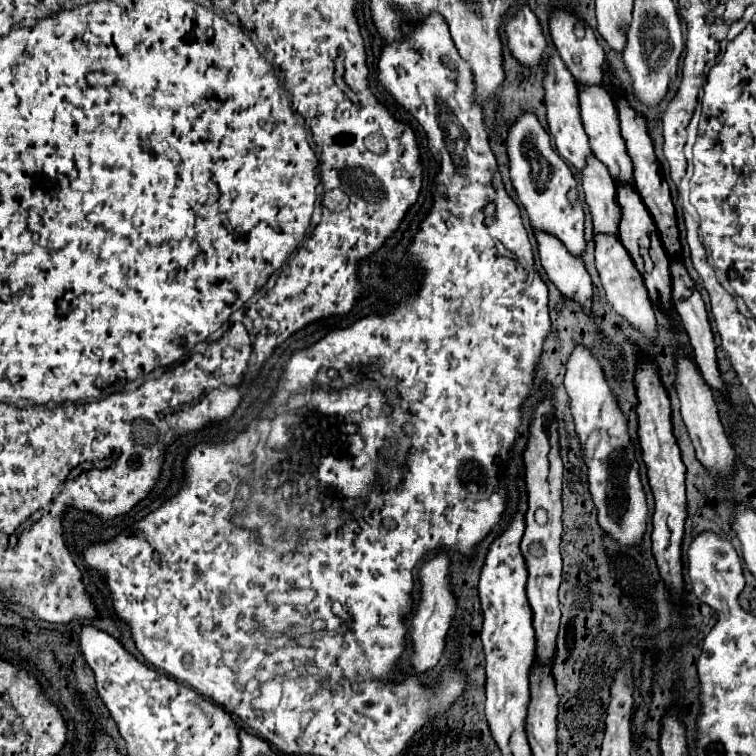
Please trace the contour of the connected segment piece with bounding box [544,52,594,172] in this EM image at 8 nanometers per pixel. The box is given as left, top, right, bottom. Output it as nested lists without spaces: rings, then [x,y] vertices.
[[[556,52],[546,60],[546,64],[548,64],[548,70],[546,70],[546,78],[544,78],[544,88],[546,88],[546,108],[548,108],[546,118],[548,118],[550,134],[554,136],[558,154],[568,164],[576,166],[578,172],[582,172],[582,168],[586,168],[588,158],[592,158],[594,154],[590,152],[590,144],[586,140],[586,130],[582,128],[582,118],[578,112],[578,86]]]

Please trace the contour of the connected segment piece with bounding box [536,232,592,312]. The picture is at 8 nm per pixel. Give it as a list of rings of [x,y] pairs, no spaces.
[[[544,232],[536,234],[540,262],[546,270],[550,282],[560,290],[568,300],[574,300],[584,310],[592,310],[592,280],[584,268],[582,260],[576,260],[568,250],[554,238]]]

